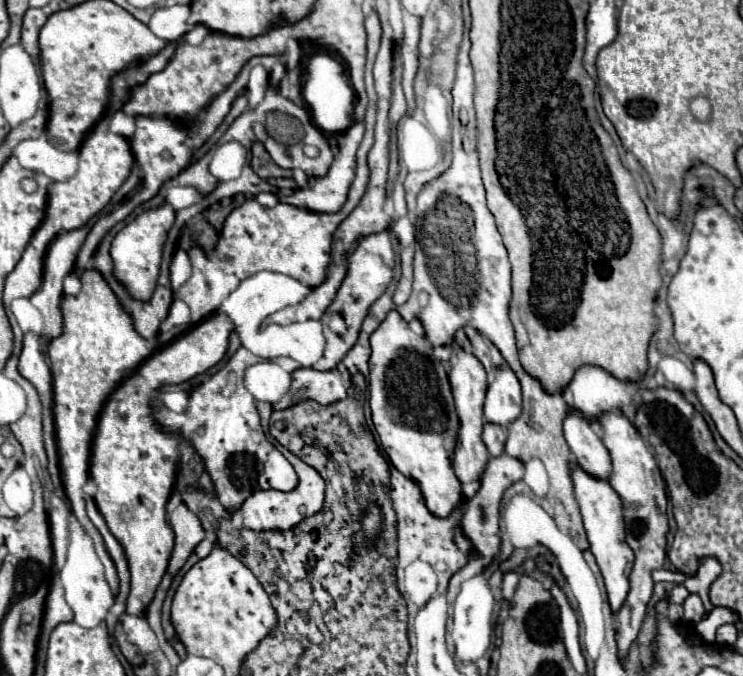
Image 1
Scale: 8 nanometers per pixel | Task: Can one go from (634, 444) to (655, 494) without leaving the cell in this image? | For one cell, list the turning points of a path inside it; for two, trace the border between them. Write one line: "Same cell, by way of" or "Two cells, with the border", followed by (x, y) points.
Same cell, by way of (634, 458), (651, 491)

